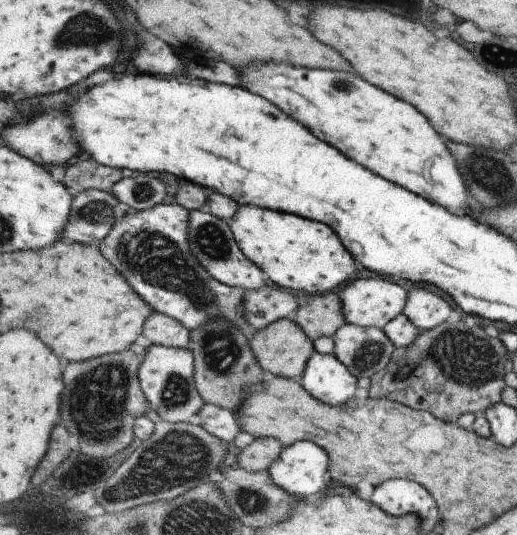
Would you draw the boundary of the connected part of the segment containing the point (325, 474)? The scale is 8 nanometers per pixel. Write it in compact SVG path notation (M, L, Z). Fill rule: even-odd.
M299 441L282 450L281 458L278 458L269 468L272 480L276 486L284 488L288 494L308 499L318 496L327 487L334 483L331 473L331 456L320 448L319 444L312 441Z

